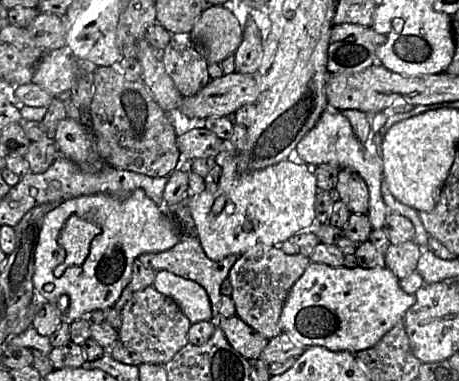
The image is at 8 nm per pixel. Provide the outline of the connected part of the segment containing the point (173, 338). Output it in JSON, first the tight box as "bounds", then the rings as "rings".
{"bounds":[118,285,191,365],"rings":[[[153,285],[133,292],[121,311],[118,339],[133,350],[144,363],[164,365],[183,348],[188,341],[191,323],[170,297],[158,292]]]}

